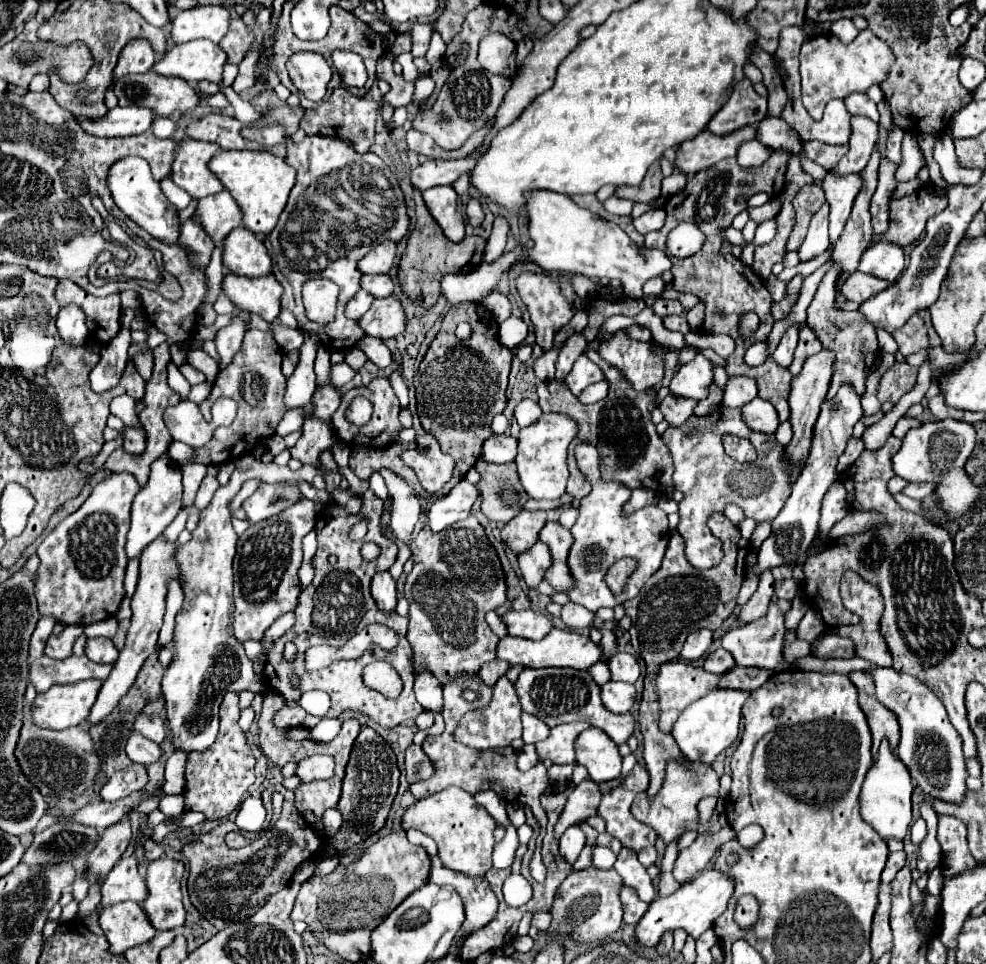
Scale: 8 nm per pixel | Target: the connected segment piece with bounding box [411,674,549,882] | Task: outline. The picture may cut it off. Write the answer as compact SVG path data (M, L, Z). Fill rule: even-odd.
M473 674L473 676L459 676L459 678L453 678L451 682L447 682L443 686L443 718L445 718L445 724L447 724L447 730L441 734L441 736L427 736L425 742L423 742L423 750L429 758L435 760L435 766L437 766L437 772L433 778L425 780L425 782L417 782L417 784L411 784L411 794L421 800L421 798L429 798L431 794L447 788L447 786L457 786L457 788L463 788L467 790L469 794L477 794L477 792L483 792L483 790L493 790L499 798L507 798L507 802L515 802L515 804L529 804L531 810L538 820L541 831L536 839L536 848L533 854L533 860L531 860L531 876L537 880L537 882L543 882L545 880L545 864L543 864L543 858L541 858L542 841L546 834L546 827L548 824L547 814L545 810L541 808L540 796L543 794L543 790L549 786L549 778L547 778L547 768L541 764L541 766L535 766L531 768L529 772L519 772L517 768L517 762L515 762L515 756L511 754L509 758L505 758L503 754L497 754L497 752L491 752L491 750L473 750L469 746L463 746L459 742L455 742L453 738L453 732L461 720L461 716L469 710L474 710L478 705L467 704L465 700L449 700L449 698L459 698L461 692L468 688L479 692L479 700L477 702L488 702L492 698L492 687L486 686L481 680L479 680L479 674Z

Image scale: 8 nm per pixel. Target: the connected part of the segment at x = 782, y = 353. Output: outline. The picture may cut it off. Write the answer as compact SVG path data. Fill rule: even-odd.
M793 324L793 326L783 334L779 346L775 348L775 352L773 352L773 356L771 356L781 368L789 368L791 362L793 362L793 352L795 352L797 340L799 340L799 328L801 328L801 324Z

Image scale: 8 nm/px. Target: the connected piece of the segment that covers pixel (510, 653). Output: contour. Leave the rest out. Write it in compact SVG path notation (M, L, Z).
M553 628L551 634L543 640L527 640L527 638L515 638L515 636L505 636L497 644L497 658L507 660L511 666L531 666L531 668L541 668L541 666L563 666L563 668L577 668L577 670L589 670L595 662L601 660L601 646L595 644L589 636L577 634L571 630L559 630Z

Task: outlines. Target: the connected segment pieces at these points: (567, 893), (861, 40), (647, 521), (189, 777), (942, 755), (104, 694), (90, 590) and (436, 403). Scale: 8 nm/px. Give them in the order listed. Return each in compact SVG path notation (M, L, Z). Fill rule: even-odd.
M587 868L581 872L571 872L565 882L559 886L561 898L553 902L551 914L553 924L551 932L569 934L575 940L581 942L601 942L607 940L619 926L621 926L621 902L619 902L619 890L623 882L615 870L599 870L599 868Z
M869 28L859 32L851 44L843 44L833 34L821 34L801 48L801 86L803 86L803 106L811 118L819 120L823 108L833 98L847 98L855 92L867 92L869 86L887 80L891 66L895 64L895 54L891 46L877 38Z
M577 444L575 457L579 469L591 483L591 491L581 500L581 516L573 526L573 546L567 556L569 574L575 580L573 590L565 592L571 602L585 606L589 612L597 612L599 608L615 608L639 594L643 584L655 574L661 566L661 558L665 554L669 542L669 526L667 514L657 506L641 508L629 516L623 514L623 506L629 502L631 490L619 482L603 482L599 468L599 453L589 444ZM625 542L625 544L621 544ZM633 556L639 560L639 568L631 576L623 596L613 596L609 586L605 584L607 570L621 558Z
M227 692L221 704L221 728L217 740L207 750L191 752L187 758L183 786L185 812L197 810L205 814L205 820L221 820L243 802L247 790L255 782L253 774L255 756L247 744L245 732L239 728L237 722L239 722L239 694Z
M877 668L871 672L875 686L877 686L877 698L883 706L887 706L891 712L895 712L899 726L901 726L901 740L897 746L899 758L909 766L913 780L935 800L961 804L967 796L967 772L965 772L965 760L961 752L961 738L957 730L951 726L945 706L939 698L935 698L933 690L927 688L921 680L895 672L891 668Z
M157 538L155 542L151 542L151 546L147 546L141 554L141 576L139 576L139 584L137 590L133 594L133 602L131 602L131 628L127 632L127 644L121 650L109 678L103 682L101 690L99 690L99 698L93 704L83 728L93 728L97 724L101 724L119 704L119 700L129 692L129 688L133 686L143 662L147 660L147 656L151 656L157 648L157 636L163 624L163 614L165 614L165 594L167 594L167 580L177 576L177 566L173 560L173 552L175 552L177 544L167 542L165 538Z
M109 474L99 484L95 484L89 498L83 502L83 506L67 516L37 548L37 554L41 558L39 574L37 574L37 602L41 616L55 616L61 624L93 624L101 622L105 618L111 618L117 614L121 600L125 598L123 578L127 568L127 532L129 532L129 512L131 502L135 494L139 492L139 484L135 484L135 478L131 474Z
M469 302L459 310L449 310L443 318L439 334L431 342L415 374L413 384L421 426L425 432L437 438L443 452L455 458L457 482L479 460L481 442L491 436L491 420L501 414L507 404L505 388L513 352L499 342L497 332L499 324L495 322L493 314L481 304ZM461 320L473 326L473 334L467 344L461 344L455 338L455 326Z

